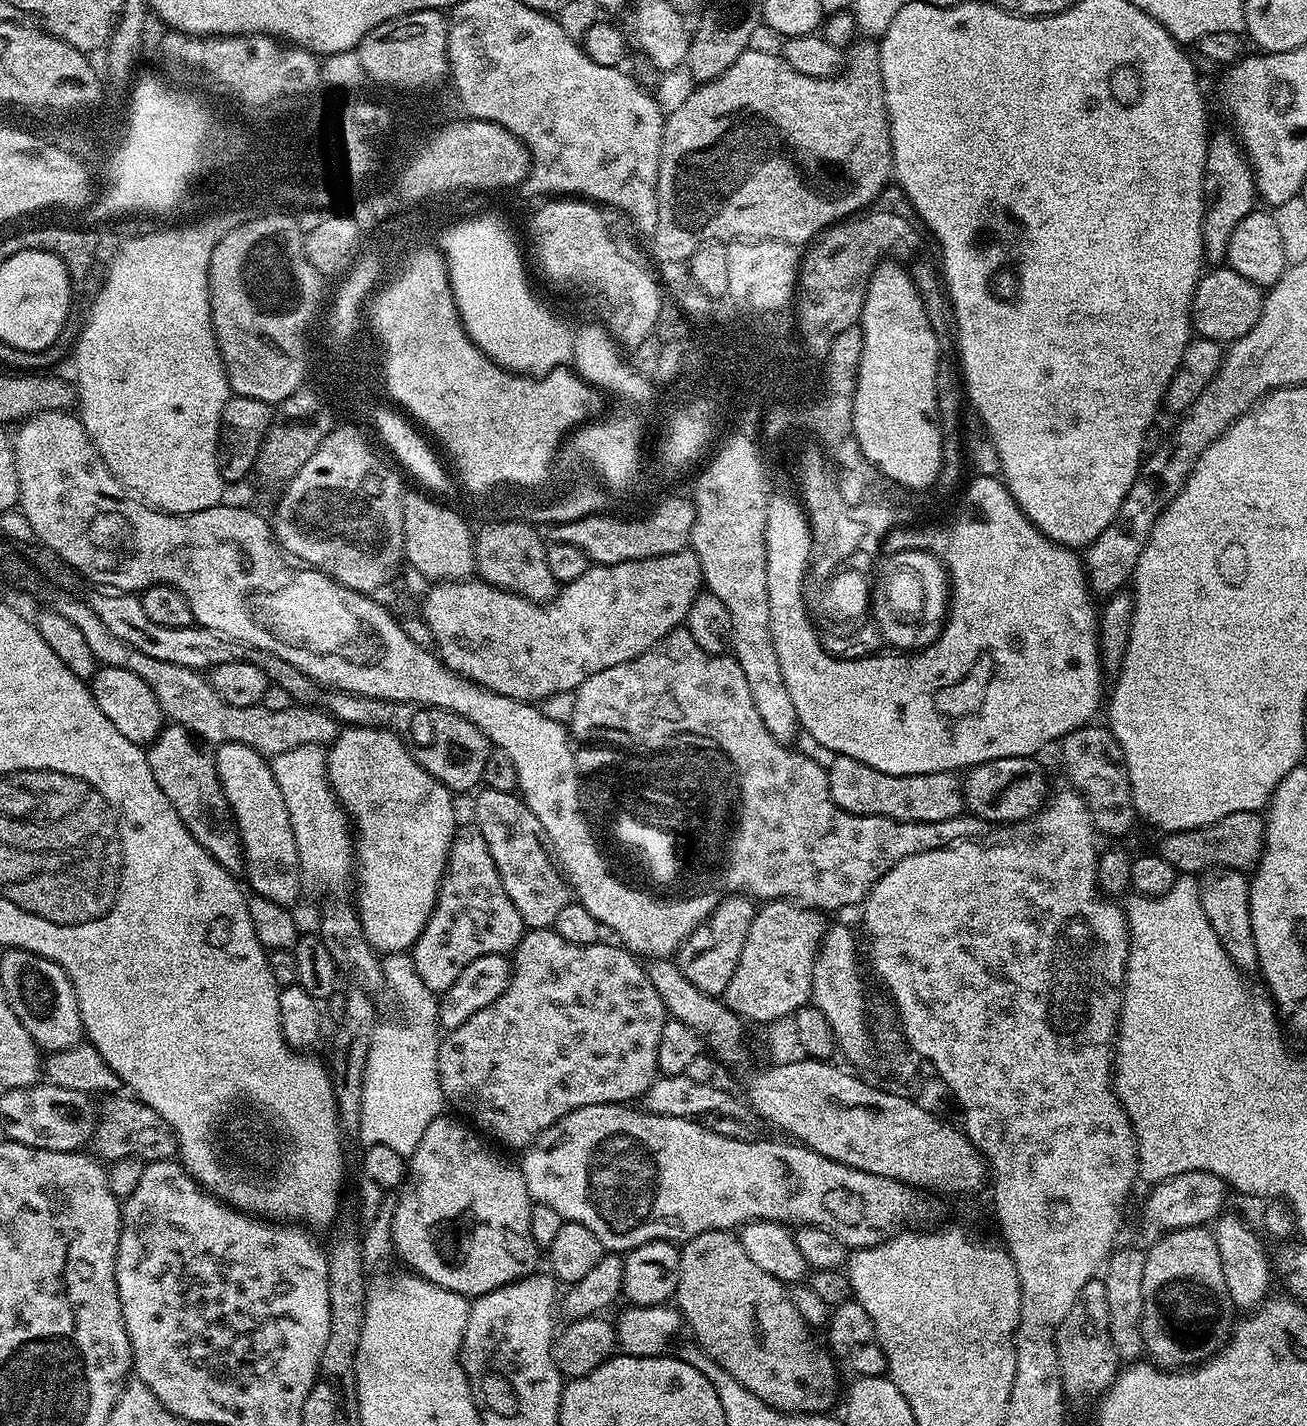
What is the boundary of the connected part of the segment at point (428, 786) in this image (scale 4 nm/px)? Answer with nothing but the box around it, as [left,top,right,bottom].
[326,726,458,953]

